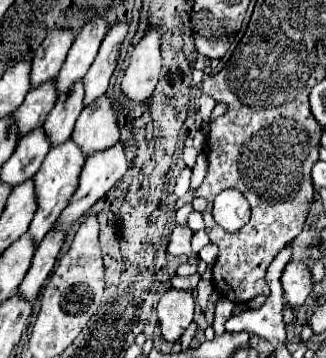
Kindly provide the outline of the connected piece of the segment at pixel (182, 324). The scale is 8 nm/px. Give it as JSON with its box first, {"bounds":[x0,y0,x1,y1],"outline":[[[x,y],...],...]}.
{"bounds":[158,289,194,341],"outline":[[[168,289],[158,303],[158,325],[166,341],[178,341],[194,317],[192,291]]]}

